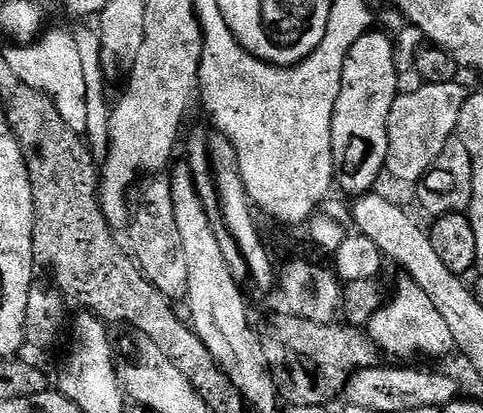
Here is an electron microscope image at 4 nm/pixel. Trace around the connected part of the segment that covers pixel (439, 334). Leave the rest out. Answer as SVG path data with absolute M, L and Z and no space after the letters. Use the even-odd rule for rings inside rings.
M408 278L398 282L397 297L386 299L375 318L371 318L367 331L384 355L386 352L389 356L398 356L401 362L412 361L409 360L412 356L445 356L455 348L451 330L447 322L443 322L443 314L435 310L435 302L431 302L414 280Z

